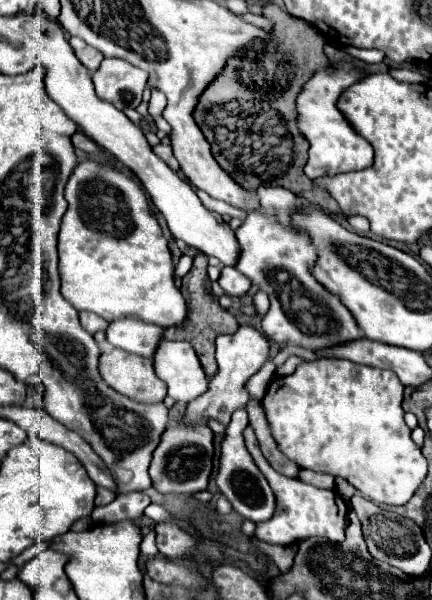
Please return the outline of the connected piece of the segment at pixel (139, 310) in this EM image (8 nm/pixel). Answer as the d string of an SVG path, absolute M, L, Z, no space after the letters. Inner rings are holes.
M82 162L74 168L66 184L66 200L68 210L62 218L62 230L58 236L58 270L62 280L62 296L78 312L96 312L108 322L138 316L140 320L156 324L164 330L170 326L178 326L186 318L186 302L174 282L168 242L162 236L160 224L150 212L148 200L136 180L116 166Z

